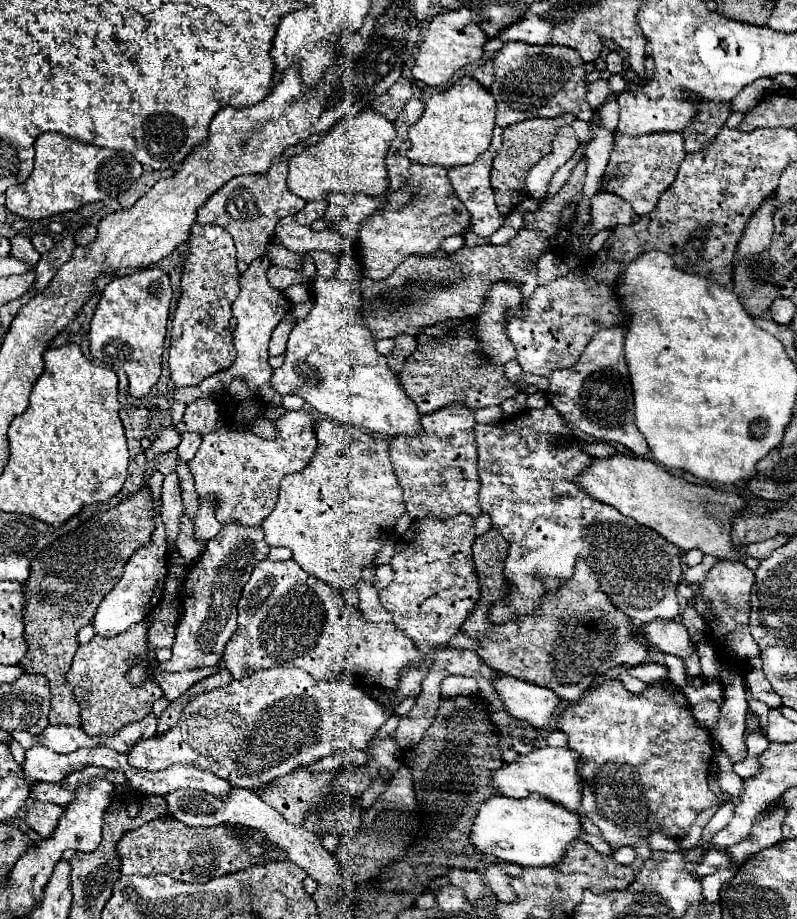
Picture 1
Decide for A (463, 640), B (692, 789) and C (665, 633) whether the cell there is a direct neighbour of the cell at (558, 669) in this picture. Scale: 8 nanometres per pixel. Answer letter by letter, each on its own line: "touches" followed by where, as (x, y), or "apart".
A: touches (472, 638)
B: touches (580, 697)
C: touches (639, 638)

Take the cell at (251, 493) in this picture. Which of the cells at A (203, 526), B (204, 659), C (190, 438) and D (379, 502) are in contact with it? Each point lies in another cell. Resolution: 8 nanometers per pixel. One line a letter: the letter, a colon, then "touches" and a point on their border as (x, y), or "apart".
A: touches (213, 507)
B: touches (241, 525)
C: touches (197, 448)
D: touches (292, 474)

